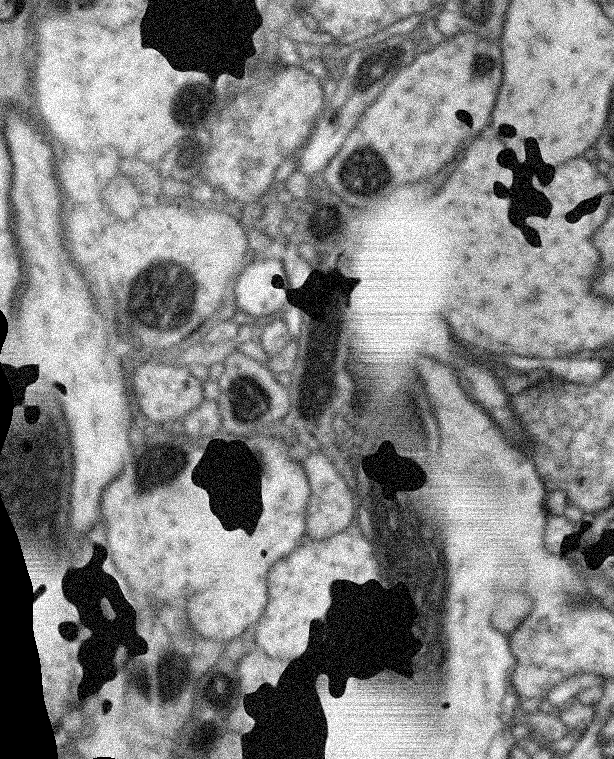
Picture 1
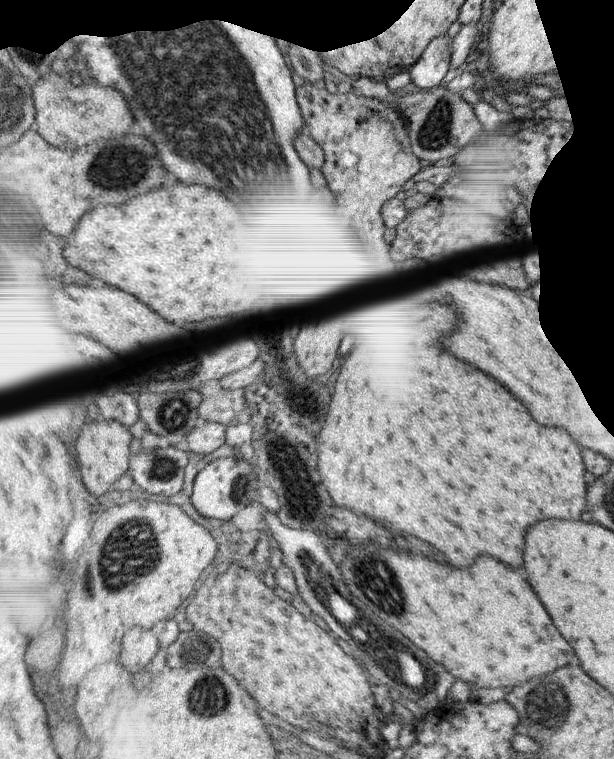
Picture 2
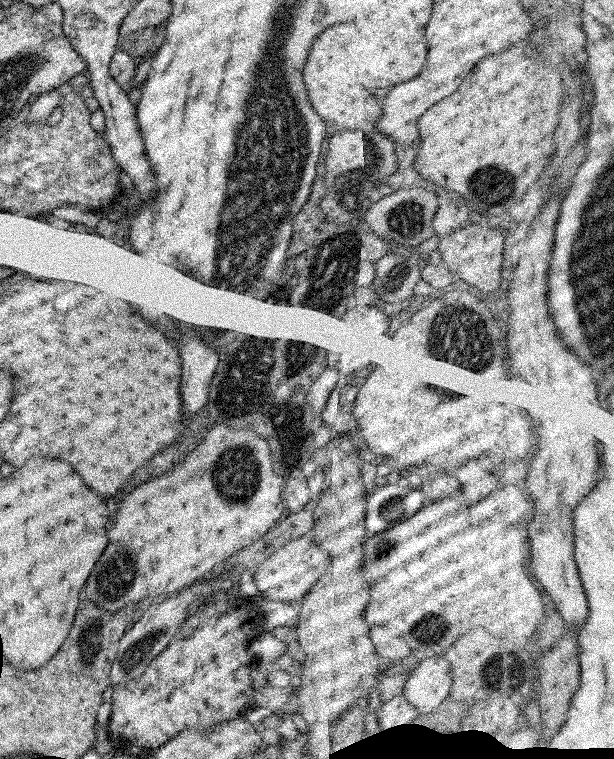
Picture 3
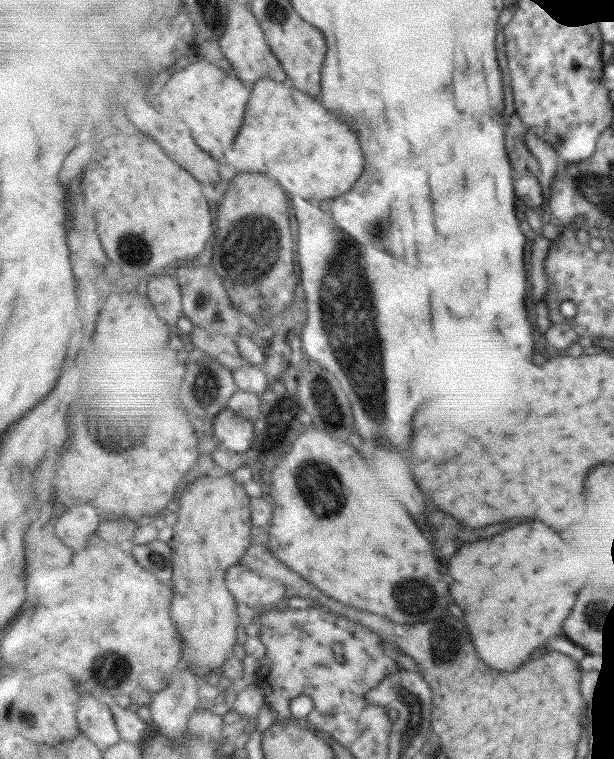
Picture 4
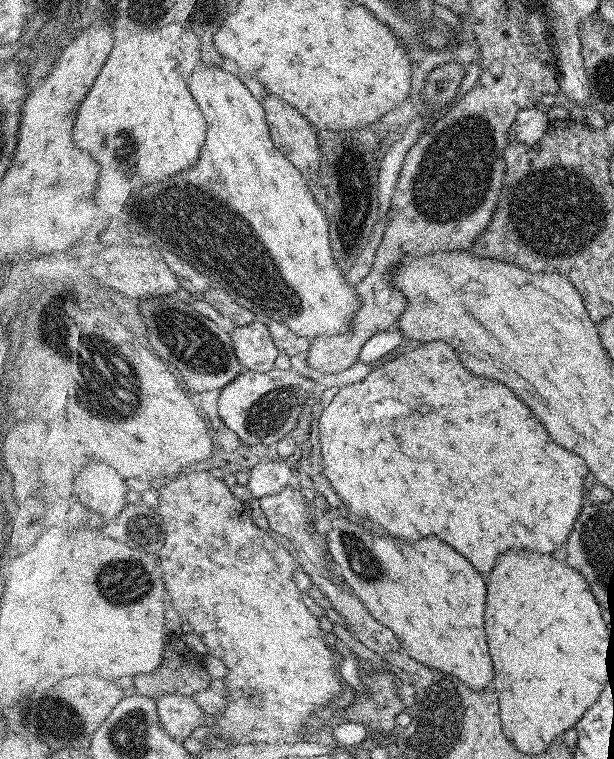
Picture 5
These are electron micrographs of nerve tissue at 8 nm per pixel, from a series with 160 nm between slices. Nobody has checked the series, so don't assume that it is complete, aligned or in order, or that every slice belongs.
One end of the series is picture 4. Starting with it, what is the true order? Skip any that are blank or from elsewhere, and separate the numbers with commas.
4, 3, 1, 2, 5

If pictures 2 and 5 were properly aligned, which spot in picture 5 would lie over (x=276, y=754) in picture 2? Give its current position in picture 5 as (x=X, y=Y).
(x=178, y=661)

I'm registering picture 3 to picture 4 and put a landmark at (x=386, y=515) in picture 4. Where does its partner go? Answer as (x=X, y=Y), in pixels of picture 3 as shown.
(x=175, y=468)

